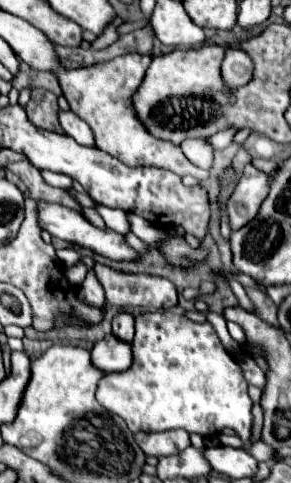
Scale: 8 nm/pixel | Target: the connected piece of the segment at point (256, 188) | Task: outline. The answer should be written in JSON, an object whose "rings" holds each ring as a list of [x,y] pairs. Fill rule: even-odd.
{"rings":[[[248,164],[226,204],[228,222],[230,222],[232,230],[242,228],[246,222],[250,222],[258,214],[260,204],[266,198],[268,190],[270,190],[268,174],[256,170],[252,164]]]}

